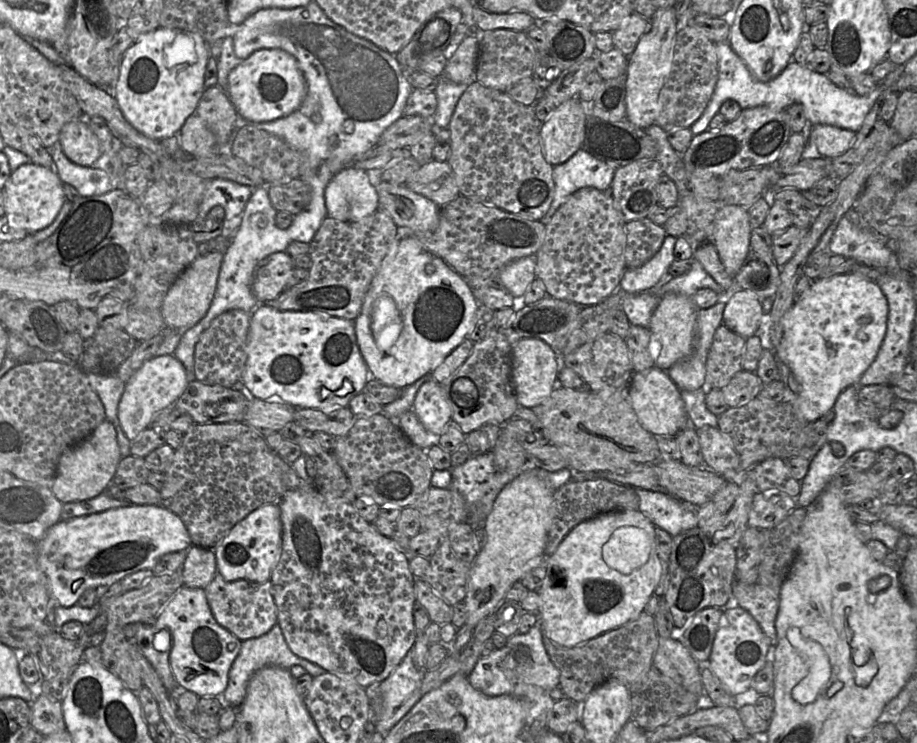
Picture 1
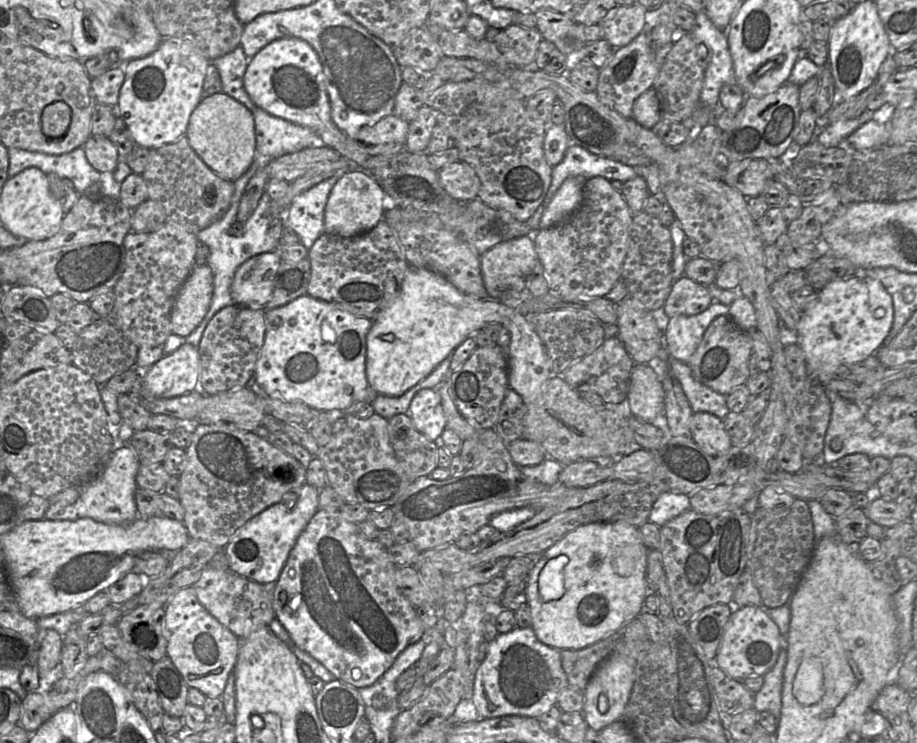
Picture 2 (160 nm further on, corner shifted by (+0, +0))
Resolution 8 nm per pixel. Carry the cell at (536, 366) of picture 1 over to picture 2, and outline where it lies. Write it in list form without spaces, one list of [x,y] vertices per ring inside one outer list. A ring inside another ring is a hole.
[[[409,267],[401,290],[394,302],[382,310],[373,320],[366,335],[366,377],[368,385],[379,395],[401,396],[426,378],[448,355],[454,352],[469,336],[484,329],[490,323],[500,323],[511,333],[507,349],[509,388],[525,399],[534,399],[541,386],[553,375],[546,349],[525,316],[514,307],[487,298],[480,299],[459,291],[445,277],[424,268]]]

